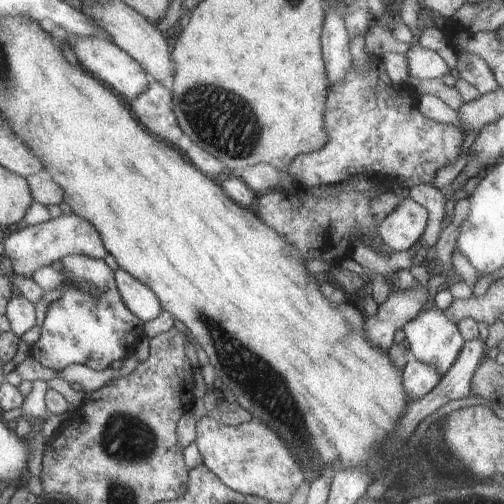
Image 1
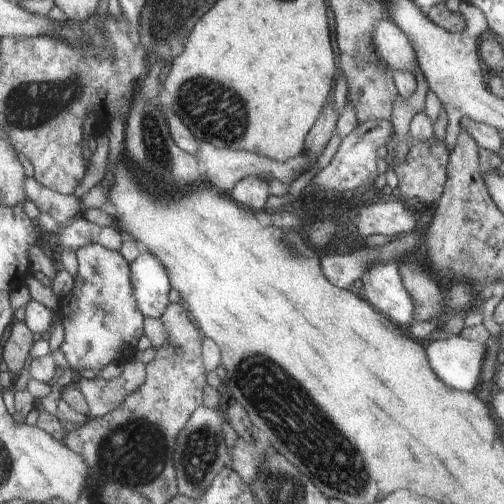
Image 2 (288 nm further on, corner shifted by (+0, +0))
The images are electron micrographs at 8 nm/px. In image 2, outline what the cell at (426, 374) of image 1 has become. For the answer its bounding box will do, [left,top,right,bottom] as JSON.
[427,336,485,392]

